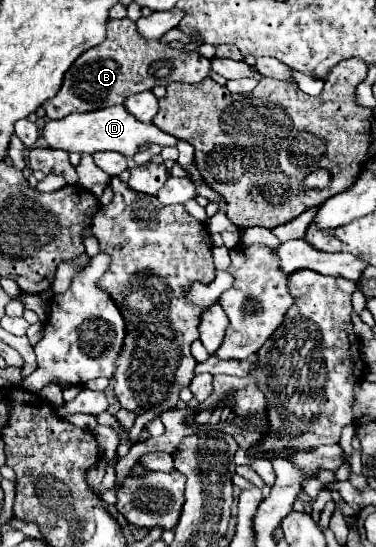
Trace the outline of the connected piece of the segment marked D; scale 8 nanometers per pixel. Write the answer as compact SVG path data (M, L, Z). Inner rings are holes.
M112 106L112 108L100 108L94 112L84 114L72 114L62 120L48 120L42 130L42 138L50 148L60 148L66 152L86 152L94 154L98 150L114 150L124 154L128 160L128 168L136 167L133 160L136 148L140 144L160 144L160 146L176 146L178 138L168 136L154 124L142 124L138 122L124 106Z

